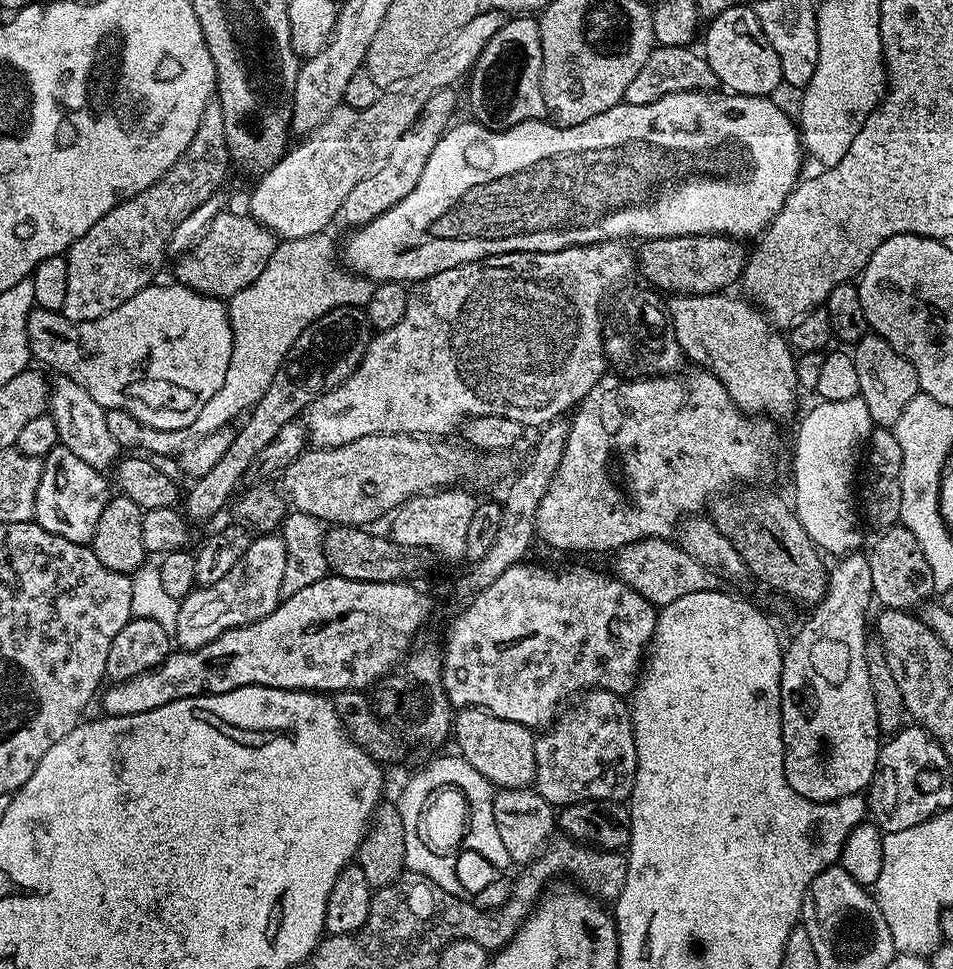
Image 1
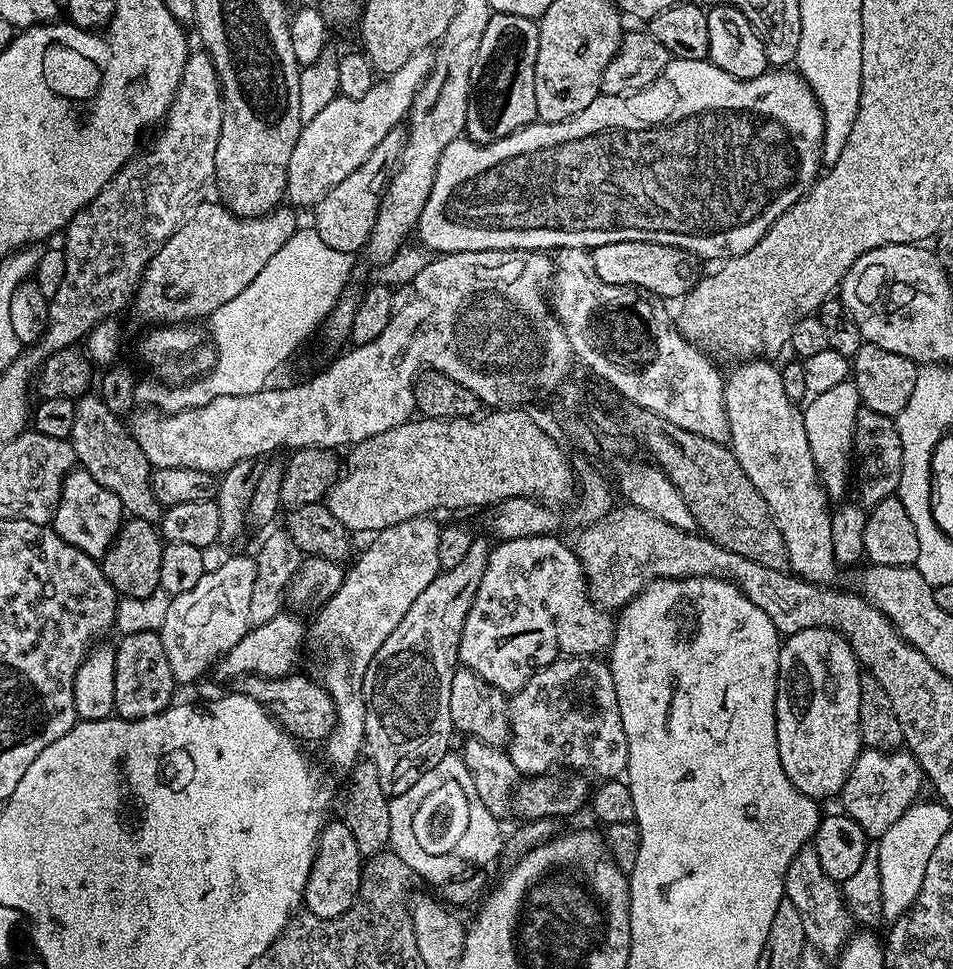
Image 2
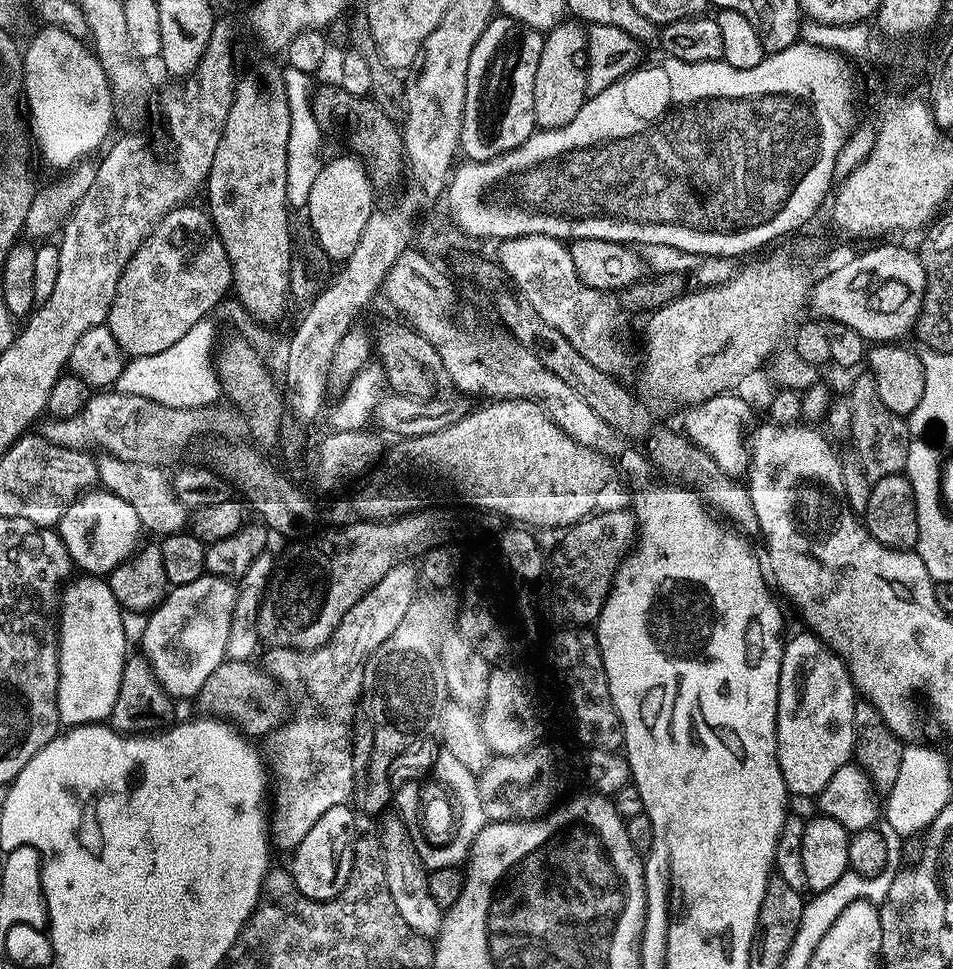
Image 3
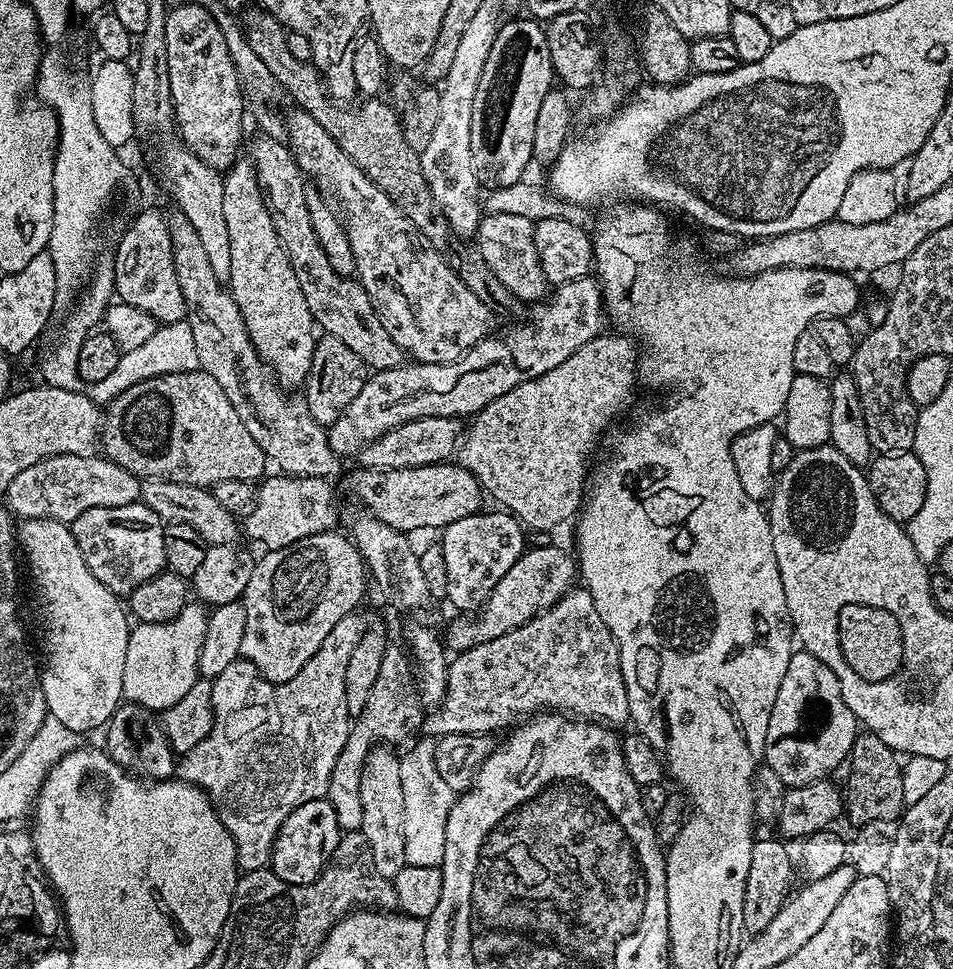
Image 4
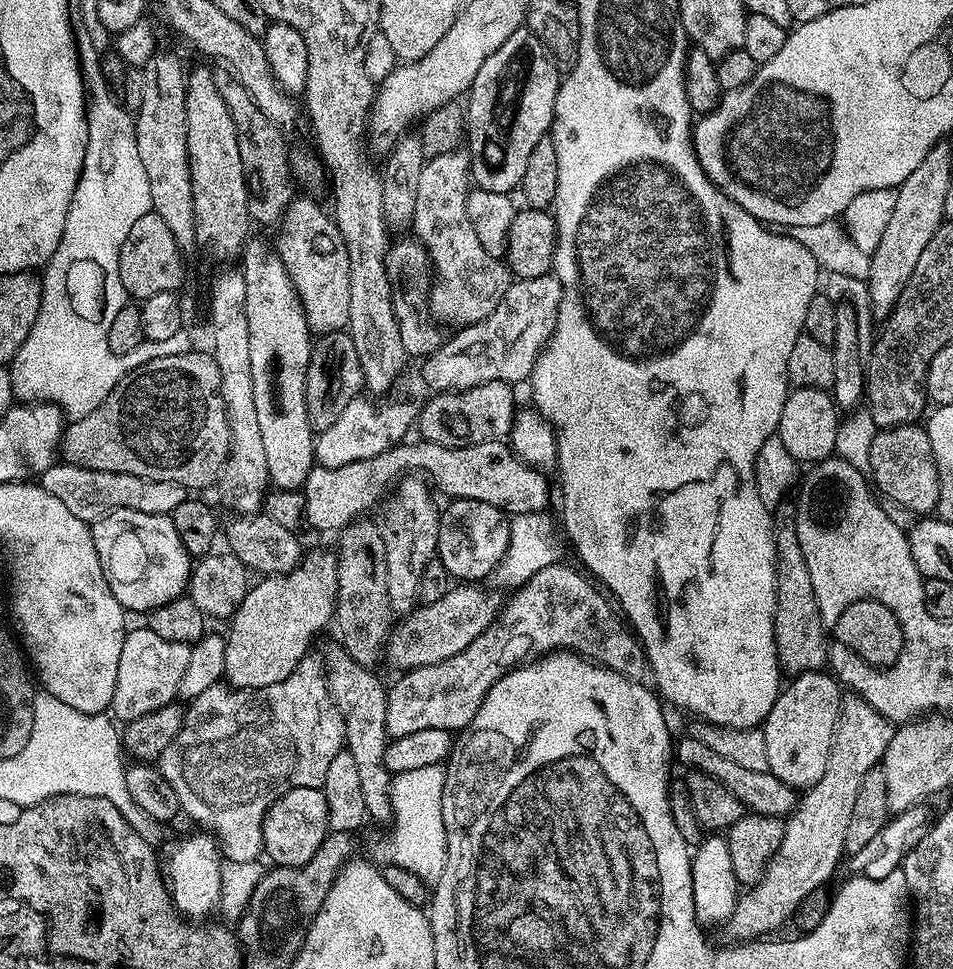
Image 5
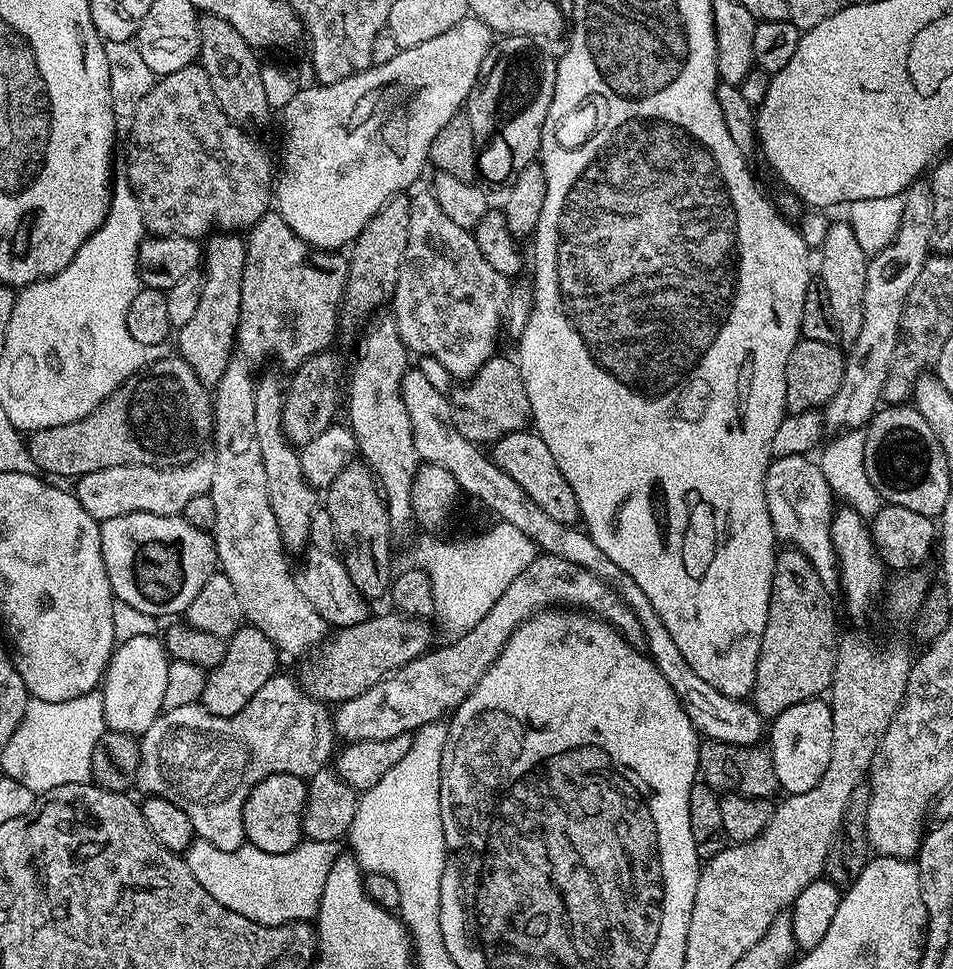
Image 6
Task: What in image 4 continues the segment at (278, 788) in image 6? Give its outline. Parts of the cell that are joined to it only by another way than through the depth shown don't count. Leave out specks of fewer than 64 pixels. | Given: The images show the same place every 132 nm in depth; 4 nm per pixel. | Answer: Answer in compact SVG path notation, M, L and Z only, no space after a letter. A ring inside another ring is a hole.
M327 798L302 802L282 822L272 847L270 870L282 882L291 884L309 884L320 876L325 864L329 863L330 854L335 853L342 835L338 826L338 816L334 814L334 806L330 806Z

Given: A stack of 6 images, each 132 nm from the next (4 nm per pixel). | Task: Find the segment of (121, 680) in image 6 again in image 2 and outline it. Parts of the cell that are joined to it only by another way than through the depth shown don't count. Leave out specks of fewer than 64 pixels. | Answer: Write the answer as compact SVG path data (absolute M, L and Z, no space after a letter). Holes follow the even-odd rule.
M251 555L232 556L213 572L212 569L205 571L194 590L171 597L159 634L177 685L194 683L246 635L250 627L250 594L254 594L255 577L256 561Z

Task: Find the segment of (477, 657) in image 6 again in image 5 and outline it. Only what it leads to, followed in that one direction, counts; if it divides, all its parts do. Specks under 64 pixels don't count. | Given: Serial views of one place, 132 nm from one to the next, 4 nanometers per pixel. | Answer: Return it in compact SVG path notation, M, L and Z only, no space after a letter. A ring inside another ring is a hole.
M563 562L546 566L546 570L538 570L534 578L530 578L511 593L512 598L497 612L493 624L485 632L478 634L478 638L474 638L474 642L470 642L470 646L466 646L462 654L454 654L454 658L446 658L446 662L438 662L434 666L422 666L405 671L404 677L393 688L391 685L387 689L386 726L389 737L395 738L416 730L429 729L444 730L451 734L459 733L468 727L474 714L478 714L478 706L482 706L494 682L498 682L512 669L521 667L533 655L532 651L536 651L536 654L561 650L579 653L580 644L596 644L586 652L587 659L592 663L600 664L611 672L621 672L629 680L643 681L645 679L643 676L649 671L648 659L644 657L643 648L633 643L634 633L631 627L618 615L609 597L583 571L580 572L575 572L570 565Z

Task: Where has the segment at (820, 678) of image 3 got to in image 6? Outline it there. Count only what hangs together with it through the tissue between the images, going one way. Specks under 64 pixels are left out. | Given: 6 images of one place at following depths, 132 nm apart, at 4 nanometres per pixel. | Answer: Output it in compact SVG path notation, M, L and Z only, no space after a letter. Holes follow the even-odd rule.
M824 698L798 702L775 716L770 724L770 736L771 732L770 751L780 788L788 794L814 790L822 774L826 774L826 766L830 766L830 746L834 742L831 703Z

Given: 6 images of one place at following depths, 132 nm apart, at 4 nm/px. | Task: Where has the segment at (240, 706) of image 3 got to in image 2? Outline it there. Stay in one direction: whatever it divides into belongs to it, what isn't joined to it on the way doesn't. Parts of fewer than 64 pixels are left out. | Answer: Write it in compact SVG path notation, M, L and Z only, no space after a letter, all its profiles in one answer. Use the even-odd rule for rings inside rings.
M301 674L286 677L243 677L238 688L241 695L254 697L260 704L268 706L270 713L279 721L284 731L304 740L327 739L336 724L336 707L327 690L319 681L312 681Z

